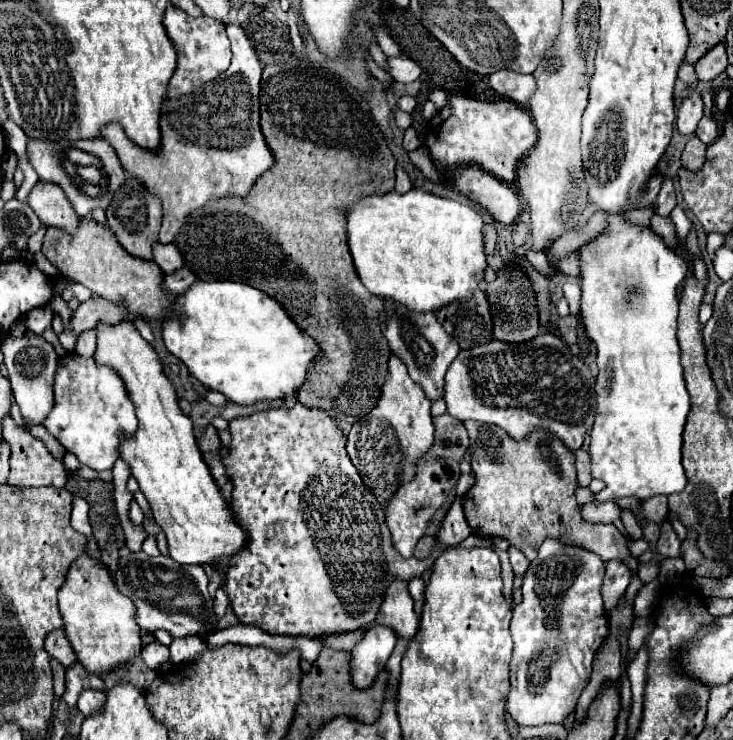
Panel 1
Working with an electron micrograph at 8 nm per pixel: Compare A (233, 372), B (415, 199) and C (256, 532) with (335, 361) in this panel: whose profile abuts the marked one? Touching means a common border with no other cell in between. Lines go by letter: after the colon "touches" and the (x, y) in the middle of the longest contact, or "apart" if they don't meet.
A: touches (283, 309)
B: touches (348, 245)
C: touches (320, 408)

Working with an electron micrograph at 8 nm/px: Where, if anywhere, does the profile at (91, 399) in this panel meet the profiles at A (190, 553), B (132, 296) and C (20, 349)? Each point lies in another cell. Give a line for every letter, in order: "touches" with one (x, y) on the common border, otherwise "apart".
A: touches (130, 398)
B: apart
C: touches (52, 391)

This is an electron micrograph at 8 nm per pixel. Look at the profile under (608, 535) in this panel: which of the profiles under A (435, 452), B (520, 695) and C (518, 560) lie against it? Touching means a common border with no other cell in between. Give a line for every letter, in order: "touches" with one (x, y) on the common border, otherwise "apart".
A: touches (467, 435)
B: touches (568, 544)
C: touches (521, 551)

